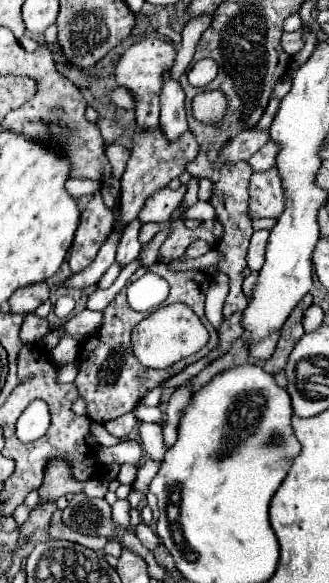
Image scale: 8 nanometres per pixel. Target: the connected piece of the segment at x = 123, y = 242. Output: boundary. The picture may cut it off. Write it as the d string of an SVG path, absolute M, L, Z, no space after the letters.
M132 221L124 233L122 233L122 239L118 243L118 253L116 253L116 261L122 263L122 265L128 265L132 259L138 257L142 245L138 241L138 233L140 233L140 227L142 227L142 221Z

